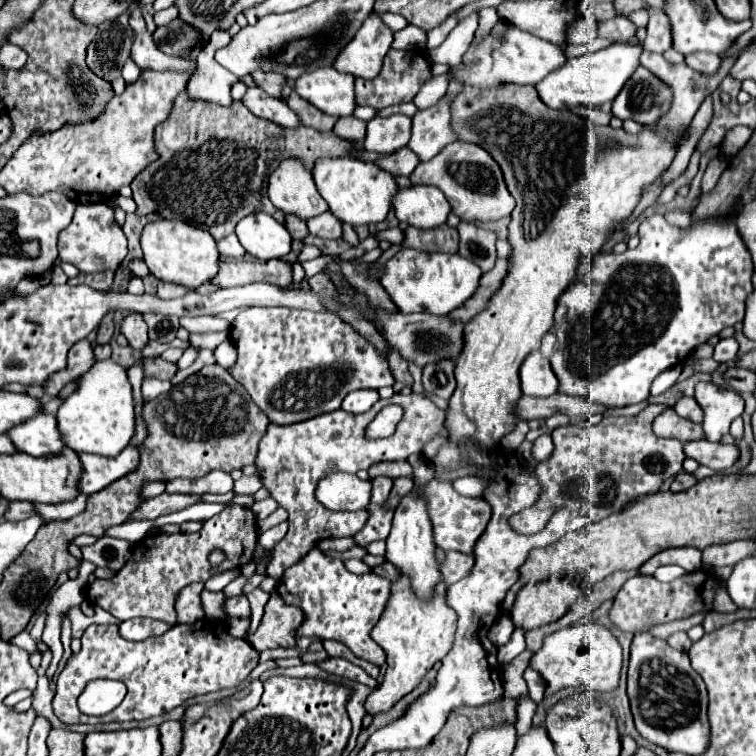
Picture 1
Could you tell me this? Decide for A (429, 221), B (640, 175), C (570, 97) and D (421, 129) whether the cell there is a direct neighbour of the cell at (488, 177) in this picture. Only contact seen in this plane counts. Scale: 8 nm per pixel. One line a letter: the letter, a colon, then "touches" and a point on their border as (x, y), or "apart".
A: touches (440, 190)
B: touches (498, 166)
C: apart
D: touches (439, 152)

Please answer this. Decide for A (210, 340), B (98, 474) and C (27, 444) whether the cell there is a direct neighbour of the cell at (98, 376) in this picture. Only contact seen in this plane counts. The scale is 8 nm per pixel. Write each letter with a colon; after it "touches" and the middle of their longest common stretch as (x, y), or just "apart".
A: apart
B: touches (101, 454)
C: touches (58, 431)

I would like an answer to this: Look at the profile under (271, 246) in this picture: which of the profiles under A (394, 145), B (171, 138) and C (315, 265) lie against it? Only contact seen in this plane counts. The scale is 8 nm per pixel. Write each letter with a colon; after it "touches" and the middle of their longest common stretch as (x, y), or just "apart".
A: apart
B: touches (246, 215)
C: apart

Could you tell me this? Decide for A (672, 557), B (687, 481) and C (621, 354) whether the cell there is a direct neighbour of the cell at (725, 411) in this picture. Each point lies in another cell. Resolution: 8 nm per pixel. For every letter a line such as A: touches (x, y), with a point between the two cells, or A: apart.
A: apart
B: apart
C: apart

